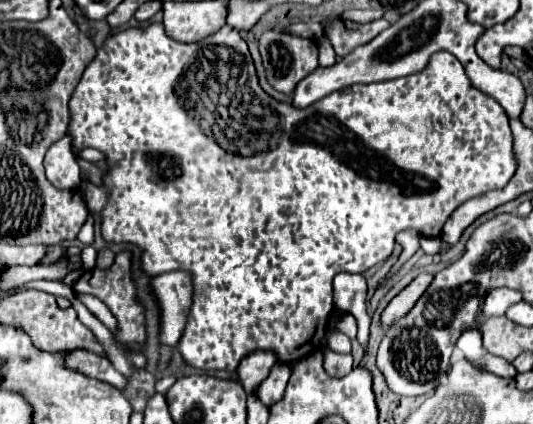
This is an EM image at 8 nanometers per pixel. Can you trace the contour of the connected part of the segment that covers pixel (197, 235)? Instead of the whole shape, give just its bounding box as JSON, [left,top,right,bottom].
[69,22,517,374]

